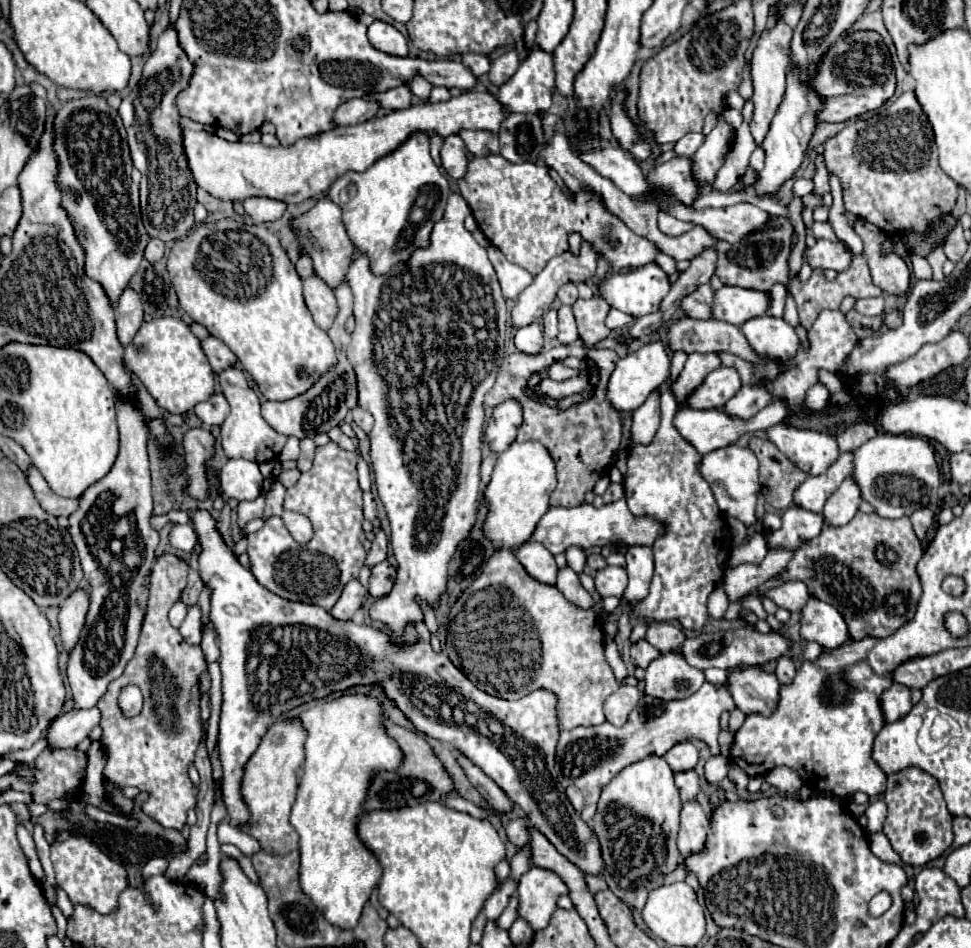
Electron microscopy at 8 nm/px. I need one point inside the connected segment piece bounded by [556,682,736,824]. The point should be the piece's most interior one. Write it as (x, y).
(588, 758)

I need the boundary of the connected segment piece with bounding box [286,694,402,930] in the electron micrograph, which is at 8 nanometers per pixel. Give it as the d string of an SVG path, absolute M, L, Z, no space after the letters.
M342 694L330 704L318 704L286 720L298 720L308 732L304 776L290 814L290 824L300 836L300 888L326 922L352 930L382 876L376 856L356 834L356 818L362 814L368 780L380 770L398 770L402 752L386 736L380 702L370 696Z

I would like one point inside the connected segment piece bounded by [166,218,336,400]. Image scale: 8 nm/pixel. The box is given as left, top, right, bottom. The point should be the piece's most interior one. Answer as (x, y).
(237, 280)

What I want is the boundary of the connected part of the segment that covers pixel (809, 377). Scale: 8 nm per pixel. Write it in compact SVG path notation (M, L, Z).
M824 310L814 322L814 326L808 330L808 340L810 340L810 350L804 352L800 348L798 354L792 360L788 360L790 364L794 364L794 368L788 372L782 372L774 382L768 382L764 386L772 392L774 400L784 398L792 406L800 406L806 396L806 390L818 382L818 370L824 368L828 372L838 372L844 360L848 358L848 354L852 352L852 348L858 344L854 330L850 328L850 324L846 322L846 316L840 310Z

